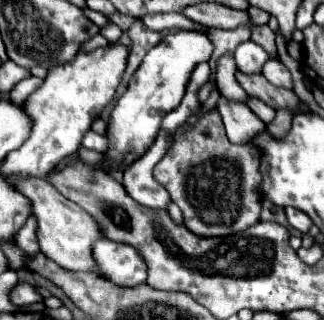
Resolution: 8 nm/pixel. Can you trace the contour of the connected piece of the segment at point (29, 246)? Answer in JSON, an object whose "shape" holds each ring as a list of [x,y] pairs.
{"shape":[[[30,217],[30,219],[26,221],[26,225],[20,227],[20,231],[16,233],[16,243],[18,243],[24,251],[28,251],[30,255],[34,255],[36,251],[40,251],[40,249],[38,249],[38,241],[36,241],[36,219],[34,219],[34,217]]]}

